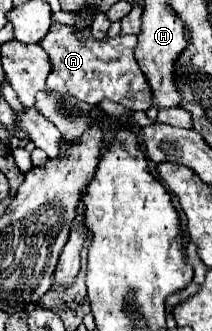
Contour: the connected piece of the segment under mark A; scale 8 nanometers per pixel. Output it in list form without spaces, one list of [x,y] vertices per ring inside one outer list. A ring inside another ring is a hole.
[[[54,22],[40,46],[46,50],[52,62],[52,72],[46,82],[50,90],[66,92],[68,96],[76,96],[88,104],[100,104],[104,98],[108,98],[128,110],[148,110],[154,106],[154,94],[150,90],[148,78],[134,58],[136,36],[118,34],[114,38],[96,40],[90,26],[80,30]]]

